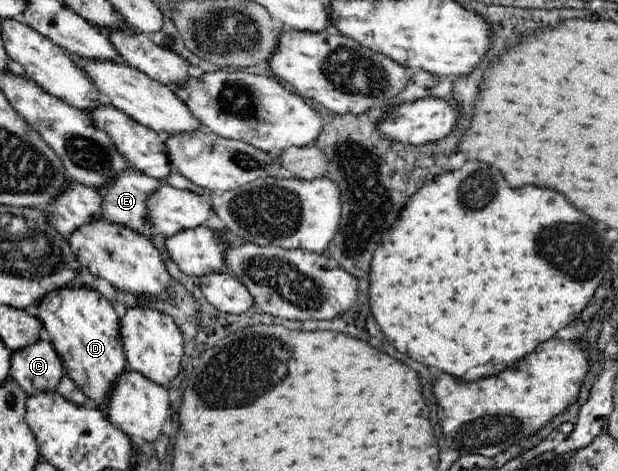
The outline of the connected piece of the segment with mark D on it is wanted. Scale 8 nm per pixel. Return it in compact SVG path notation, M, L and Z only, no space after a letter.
M76 282L74 286L51 290L37 305L38 317L43 329L46 329L51 337L54 350L61 358L65 373L82 389L88 397L88 403L98 409L105 410L107 397L111 395L117 377L125 369L125 352L119 331L119 316L115 312L111 301L97 290L87 288Z

